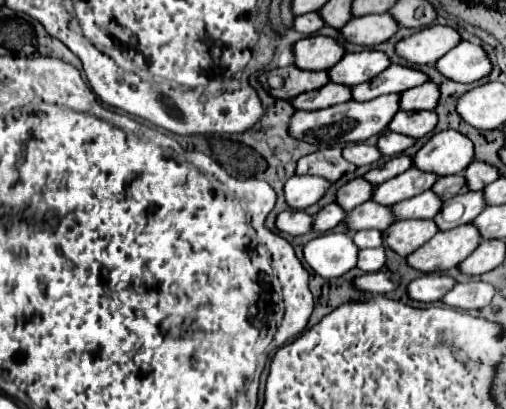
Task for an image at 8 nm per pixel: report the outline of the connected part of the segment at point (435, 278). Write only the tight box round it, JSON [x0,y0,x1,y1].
[406,273,454,303]

